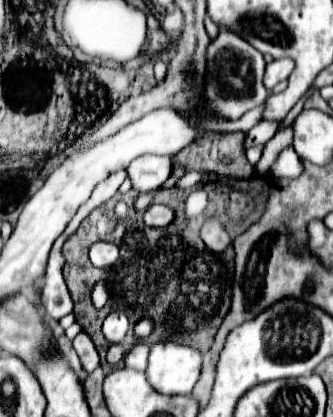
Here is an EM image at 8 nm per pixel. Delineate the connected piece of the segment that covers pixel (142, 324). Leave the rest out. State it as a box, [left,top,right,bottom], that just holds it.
[134,317,153,339]

